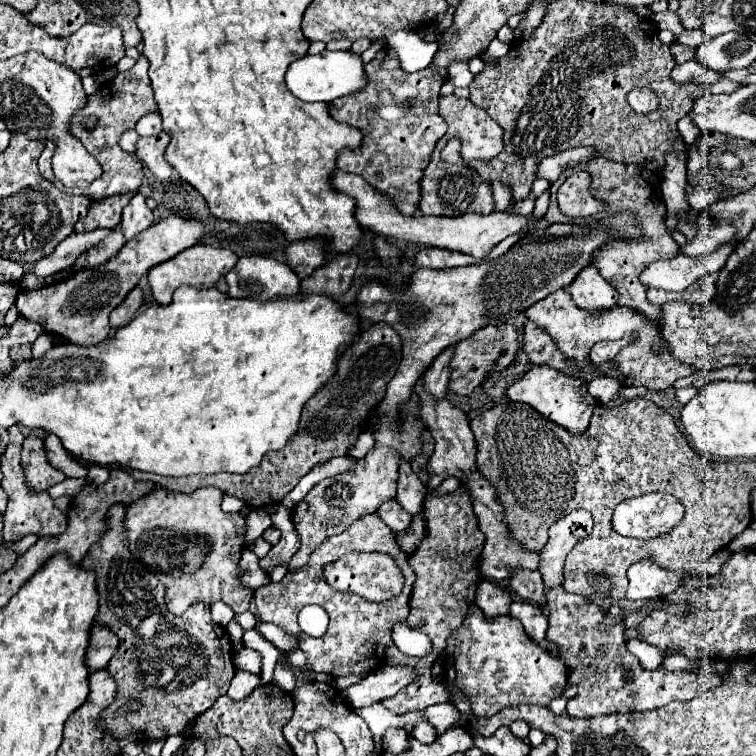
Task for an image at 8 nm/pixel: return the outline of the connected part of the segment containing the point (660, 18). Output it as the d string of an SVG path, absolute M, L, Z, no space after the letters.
M665 10L665 12L659 12L659 14L653 14L651 20L657 24L657 28L661 28L661 30L667 28L667 30L671 30L671 32L675 34L675 38L679 38L679 36L685 32L685 28L681 26L677 14L671 12L671 10Z

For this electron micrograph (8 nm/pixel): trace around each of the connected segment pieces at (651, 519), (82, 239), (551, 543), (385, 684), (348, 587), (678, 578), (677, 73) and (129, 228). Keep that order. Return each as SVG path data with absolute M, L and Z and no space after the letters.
M651 492L621 502L613 512L613 530L621 536L653 540L671 532L683 518L681 502L665 492Z
M99 228L97 232L89 232L89 234L73 232L61 244L57 244L57 248L49 256L45 256L39 262L35 262L33 274L37 274L37 276L51 276L51 274L57 274L61 270L67 270L69 266L75 264L75 260L85 250L89 250L93 244L103 240L109 232L111 230L107 230L107 228Z
M575 510L565 518L557 520L549 528L549 540L541 552L541 568L539 568L547 590L563 582L563 566L569 550L577 542L587 538L591 528L593 520L585 510Z
M385 666L383 670L369 674L363 682L343 690L341 696L349 706L361 708L395 696L401 688L405 688L415 680L417 672L411 666Z
M350 552L341 557L337 564L329 564L325 568L325 580L343 592L353 592L363 596L365 600L389 600L397 596L403 588L403 576L401 570L397 568L395 560L387 554L376 552Z
M643 558L637 564L633 564L627 570L629 576L629 600L651 600L657 596L667 596L675 592L681 582L685 580L685 574L661 568L655 560Z
M689 60L685 64L679 64L671 70L671 80L677 84L687 84L687 82L695 82L695 84L711 84L717 80L723 80L721 72L713 72L709 68L705 68L703 64L697 64L697 60Z
M135 194L133 200L127 204L123 218L121 218L121 230L125 234L125 238L133 238L135 234L143 232L145 228L149 228L153 224L153 212L147 208L145 204L145 196L143 194Z

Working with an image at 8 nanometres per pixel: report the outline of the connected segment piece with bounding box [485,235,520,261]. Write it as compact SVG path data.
M511 235L502 240L499 244L497 244L490 254L485 258L487 261L492 261L497 259L498 257L505 254L513 244L516 244L520 240L519 236Z

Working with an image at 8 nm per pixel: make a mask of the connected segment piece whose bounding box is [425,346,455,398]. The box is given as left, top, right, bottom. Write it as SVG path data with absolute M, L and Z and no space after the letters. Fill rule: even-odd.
M455 346L445 348L445 352L441 352L441 356L437 356L437 360L433 360L429 370L425 372L425 388L435 398L443 398L447 394L447 384L449 384L449 378L451 378L449 362L453 358L453 350L455 350Z

